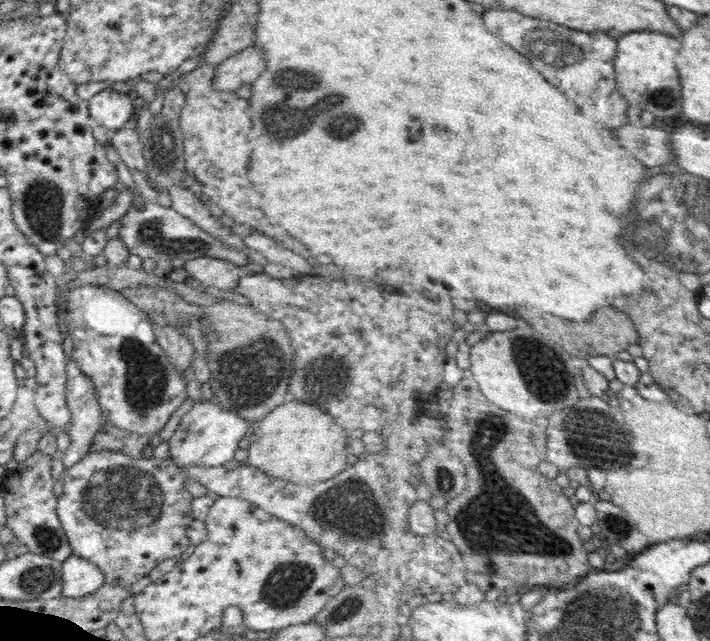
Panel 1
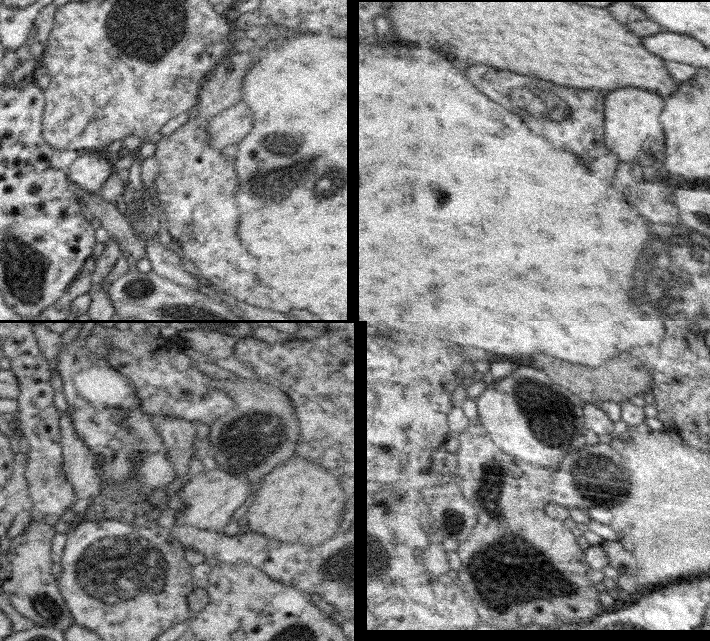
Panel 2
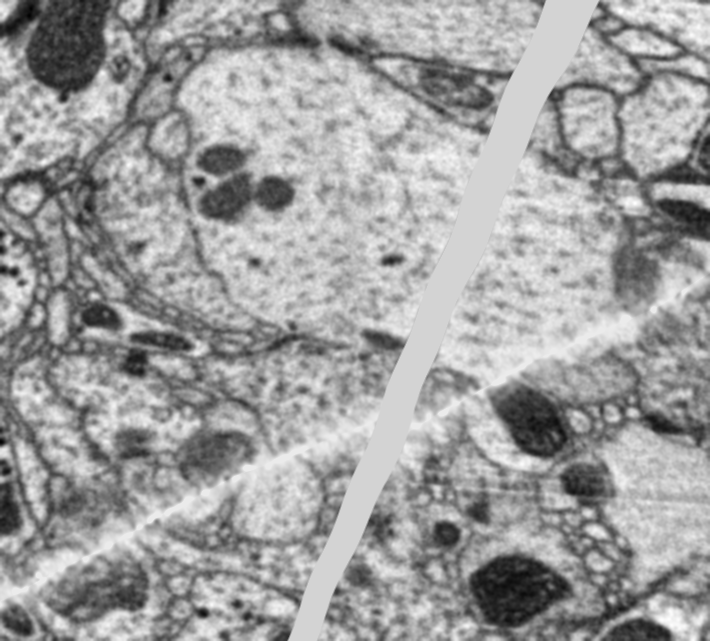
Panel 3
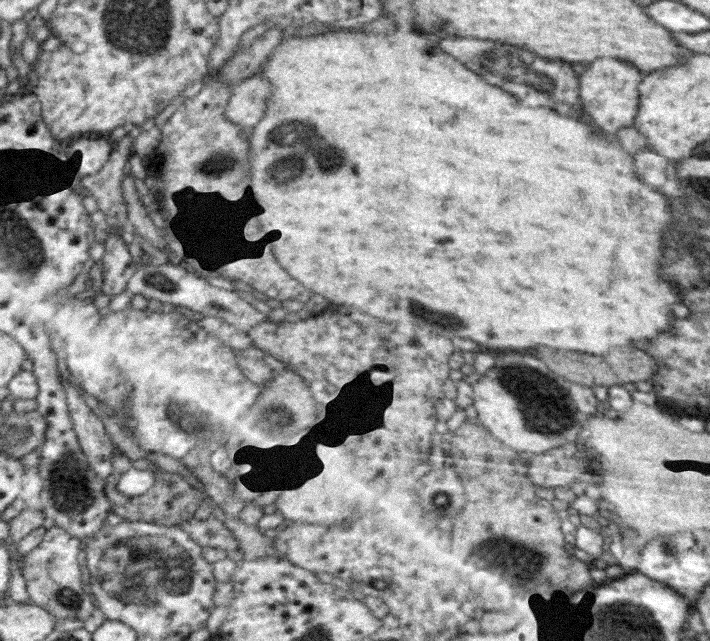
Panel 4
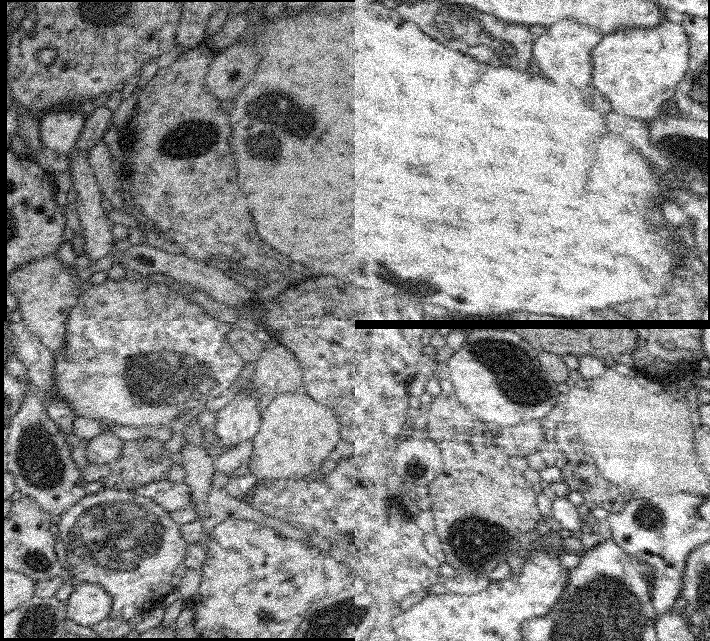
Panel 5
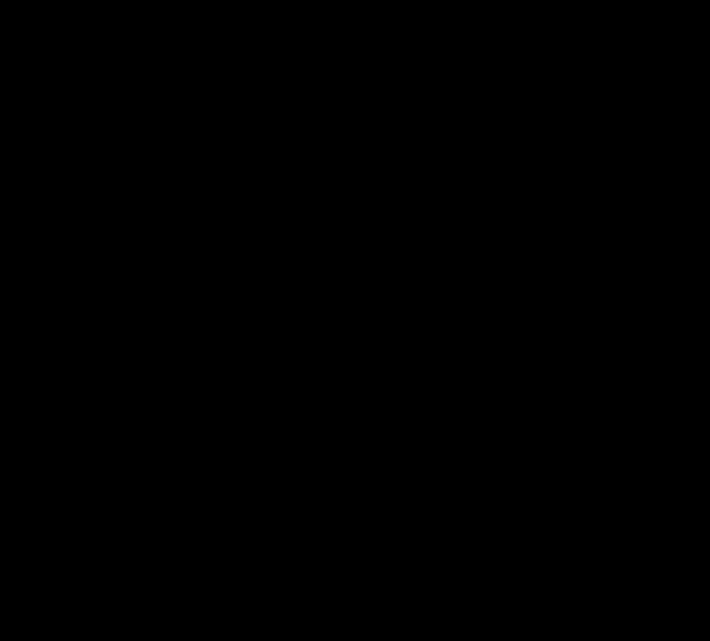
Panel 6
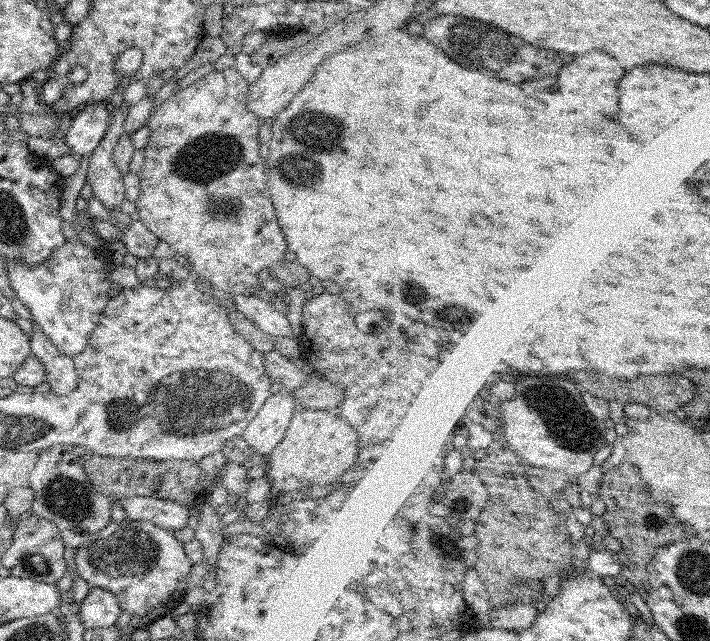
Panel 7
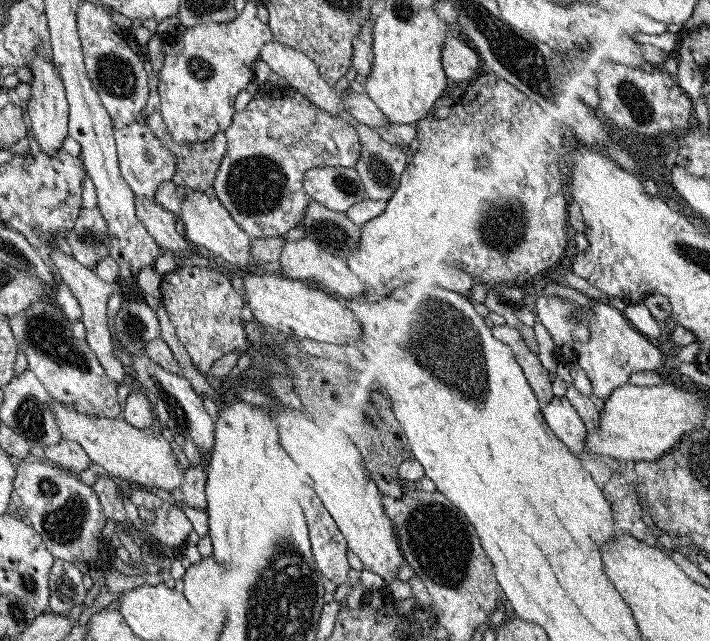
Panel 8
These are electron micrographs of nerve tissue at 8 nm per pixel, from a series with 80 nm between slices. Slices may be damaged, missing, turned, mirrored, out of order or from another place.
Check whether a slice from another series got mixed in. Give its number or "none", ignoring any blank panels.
8

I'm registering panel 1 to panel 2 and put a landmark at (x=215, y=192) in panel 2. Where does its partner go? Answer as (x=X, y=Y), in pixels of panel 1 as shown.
(x=236, y=128)

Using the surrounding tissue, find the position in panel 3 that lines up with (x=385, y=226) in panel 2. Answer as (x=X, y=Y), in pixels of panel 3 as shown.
(x=325, y=233)

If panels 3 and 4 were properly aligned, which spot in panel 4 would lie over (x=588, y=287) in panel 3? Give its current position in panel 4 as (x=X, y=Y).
(x=611, y=260)

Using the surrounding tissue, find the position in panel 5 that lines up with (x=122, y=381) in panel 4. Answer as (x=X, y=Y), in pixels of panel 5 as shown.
(x=84, y=348)

